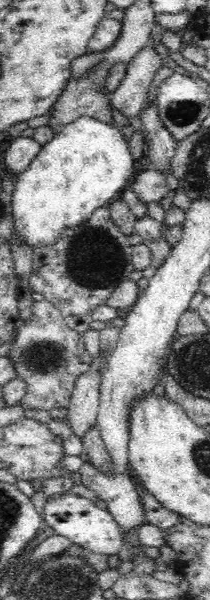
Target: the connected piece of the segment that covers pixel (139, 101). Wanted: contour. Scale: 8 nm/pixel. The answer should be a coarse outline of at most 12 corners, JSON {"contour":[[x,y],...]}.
{"contour":[[143,46],[127,63],[112,104],[139,117],[162,55]]}

